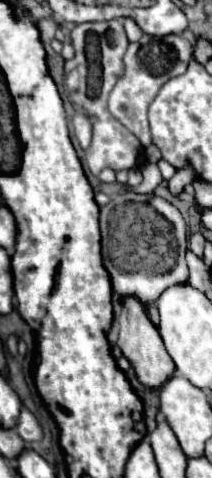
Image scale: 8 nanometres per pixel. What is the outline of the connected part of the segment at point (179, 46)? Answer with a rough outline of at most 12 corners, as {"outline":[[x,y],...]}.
{"outline":[[181,35],[129,43],[109,111],[151,145],[149,105],[187,69]]}

